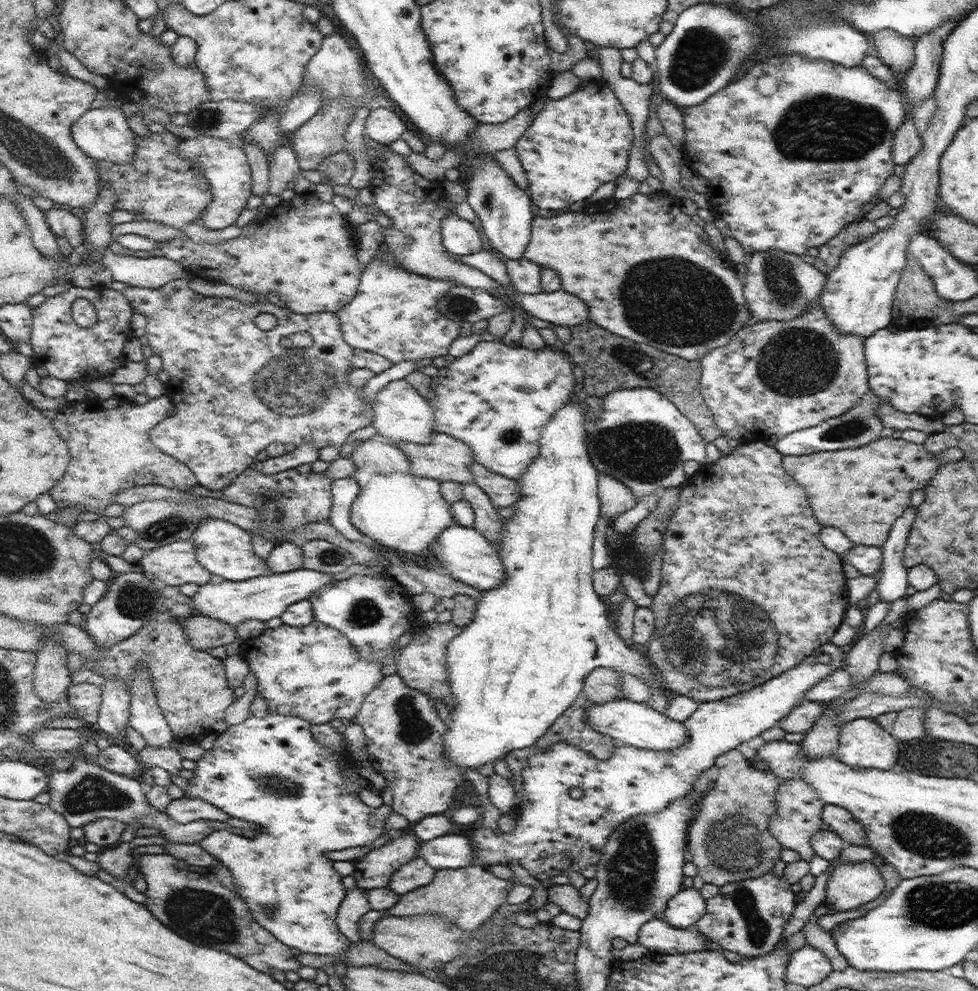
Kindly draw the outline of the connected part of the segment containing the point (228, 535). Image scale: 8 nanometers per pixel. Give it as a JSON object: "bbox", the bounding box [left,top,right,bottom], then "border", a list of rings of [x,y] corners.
{"bbox":[191,518,269,582],"border":[[[209,518],[205,522],[201,522],[197,526],[197,530],[193,532],[191,542],[195,544],[195,556],[197,562],[211,574],[223,576],[225,580],[231,582],[241,582],[241,580],[253,580],[257,576],[269,574],[267,564],[253,552],[253,544],[251,544],[251,534],[231,522],[225,520],[215,520]]]}

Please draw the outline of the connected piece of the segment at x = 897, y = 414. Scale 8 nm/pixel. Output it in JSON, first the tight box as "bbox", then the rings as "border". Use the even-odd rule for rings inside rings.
{"bbox":[879,404,945,434],"border":[[[881,404],[879,406],[879,418],[883,422],[885,428],[893,430],[907,430],[907,428],[913,428],[913,430],[919,430],[919,432],[927,432],[927,434],[937,434],[945,428],[945,424],[941,424],[939,418],[927,418],[927,416],[919,416],[919,414],[907,414],[907,412],[901,412],[901,410],[895,410],[891,404]]]}

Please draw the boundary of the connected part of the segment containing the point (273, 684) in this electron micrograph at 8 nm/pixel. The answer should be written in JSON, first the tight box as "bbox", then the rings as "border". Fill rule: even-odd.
{"bbox":[239,620,383,726],"border":[[[317,620],[303,628],[281,624],[279,628],[263,630],[257,638],[243,642],[239,656],[247,660],[249,674],[257,680],[255,698],[265,700],[267,712],[295,716],[311,726],[353,720],[365,696],[383,678],[377,662],[357,658],[353,644],[343,632]]]}

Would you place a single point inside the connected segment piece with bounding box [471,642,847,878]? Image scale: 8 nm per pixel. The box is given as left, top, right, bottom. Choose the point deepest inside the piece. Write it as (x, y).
(553, 832)

